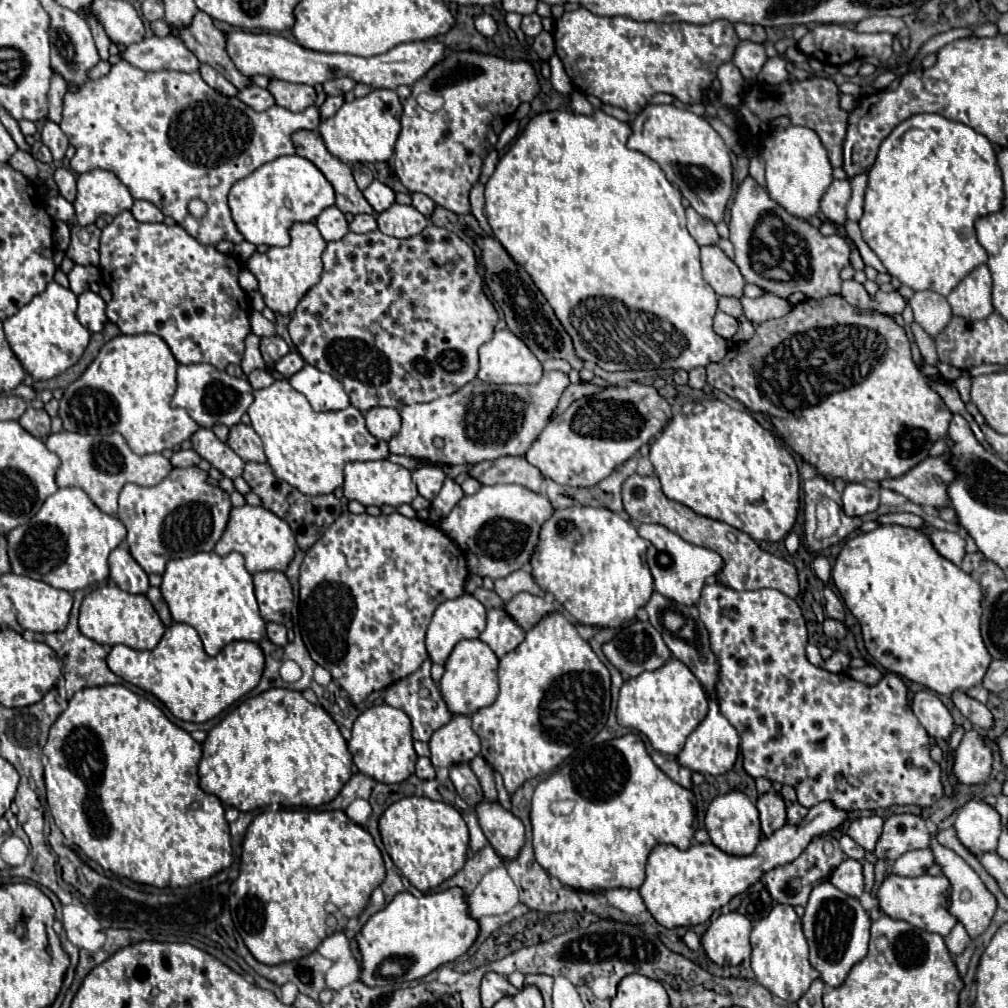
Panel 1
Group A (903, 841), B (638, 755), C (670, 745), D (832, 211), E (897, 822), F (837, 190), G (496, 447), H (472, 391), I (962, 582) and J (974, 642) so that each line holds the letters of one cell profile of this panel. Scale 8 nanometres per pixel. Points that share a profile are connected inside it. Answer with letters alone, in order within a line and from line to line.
A E
B
C
D F
G H
I J

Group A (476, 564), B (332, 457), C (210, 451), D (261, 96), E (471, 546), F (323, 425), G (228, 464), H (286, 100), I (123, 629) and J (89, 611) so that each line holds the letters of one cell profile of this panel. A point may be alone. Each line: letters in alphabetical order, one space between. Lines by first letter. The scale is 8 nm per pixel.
A E
B F
C G
D
H
I J

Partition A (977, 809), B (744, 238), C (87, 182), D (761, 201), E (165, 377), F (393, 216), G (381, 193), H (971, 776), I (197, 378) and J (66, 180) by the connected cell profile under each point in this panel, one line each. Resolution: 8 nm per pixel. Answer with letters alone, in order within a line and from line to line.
A
B D
C
E
F
G
H
I
J

